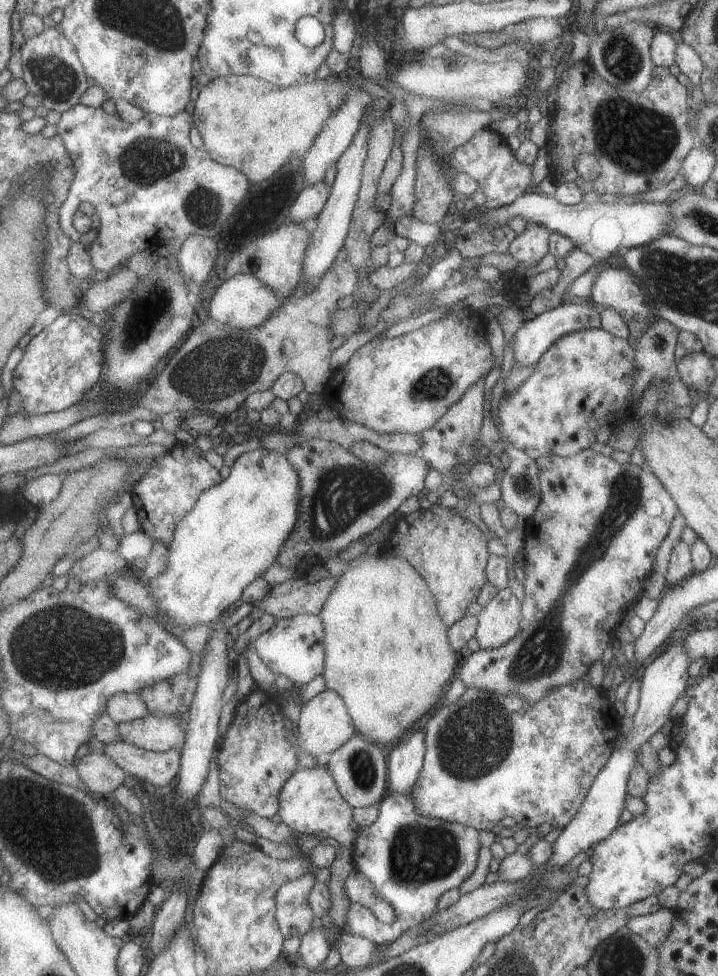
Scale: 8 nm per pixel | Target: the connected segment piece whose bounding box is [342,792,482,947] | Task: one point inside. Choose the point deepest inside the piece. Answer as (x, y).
(414, 860)

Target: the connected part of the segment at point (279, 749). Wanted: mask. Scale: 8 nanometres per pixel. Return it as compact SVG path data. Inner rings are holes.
M274 684L273 691L254 690L237 707L236 718L219 752L222 798L266 818L279 814L283 788L301 768L299 744L288 738L288 734L295 733L294 725L284 712L284 700L290 699L303 703L298 687L279 691Z

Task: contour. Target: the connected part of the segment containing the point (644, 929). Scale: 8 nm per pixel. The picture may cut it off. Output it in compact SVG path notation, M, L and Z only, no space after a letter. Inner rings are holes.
M661 907L656 912L632 917L627 927L638 936L641 936L652 946L660 947L673 929L672 923L675 914L672 909Z

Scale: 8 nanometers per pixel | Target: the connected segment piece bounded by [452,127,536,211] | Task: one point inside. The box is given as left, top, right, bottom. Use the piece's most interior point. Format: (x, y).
(487, 157)

